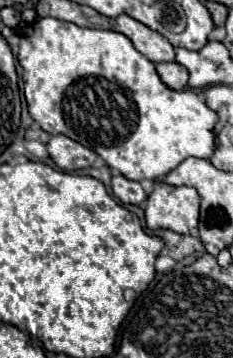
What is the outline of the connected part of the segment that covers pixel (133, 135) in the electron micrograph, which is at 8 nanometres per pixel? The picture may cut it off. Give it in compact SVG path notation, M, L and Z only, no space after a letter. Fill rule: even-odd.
M43 17L21 31L19 55L23 67L25 99L31 117L49 135L67 135L105 159L107 167L117 169L131 181L161 179L187 157L209 159L215 149L213 127L217 113L191 89L173 91L157 75L155 65L143 57L133 43L115 31L83 29L67 21Z

